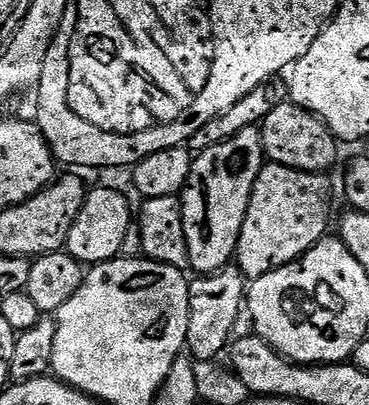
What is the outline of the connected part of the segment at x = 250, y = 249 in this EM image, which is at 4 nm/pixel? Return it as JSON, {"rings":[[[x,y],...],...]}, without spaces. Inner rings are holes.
{"rings":[[[264,163],[249,198],[237,251],[237,267],[248,281],[261,278],[286,264],[292,264],[304,256],[318,240],[324,239],[326,232],[323,231],[331,220],[331,184],[327,179],[326,175],[318,172],[302,172],[289,166]]]}

